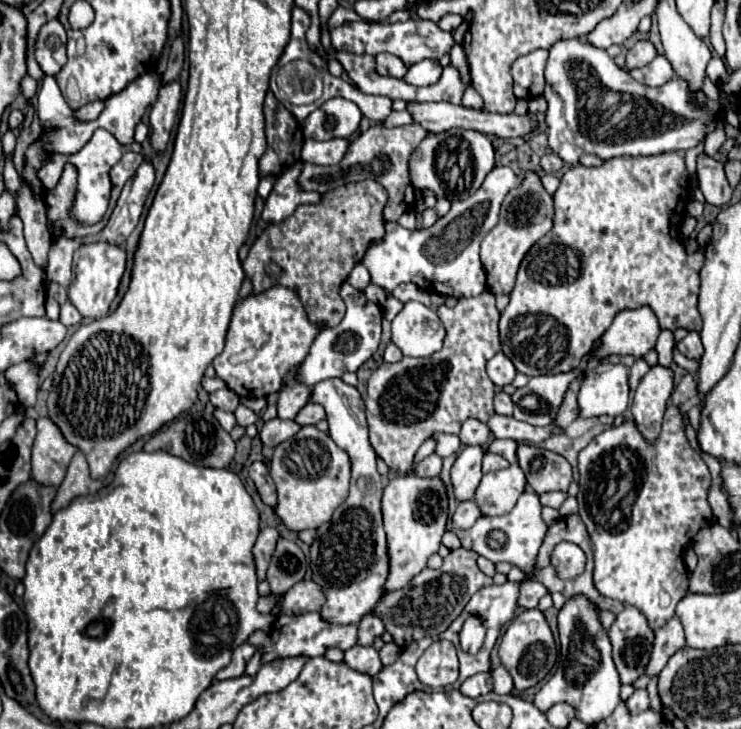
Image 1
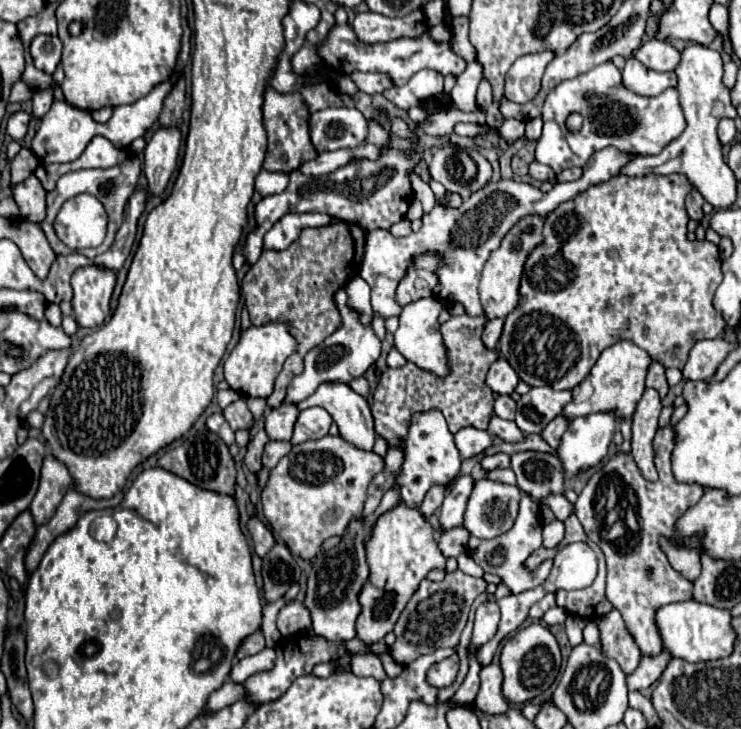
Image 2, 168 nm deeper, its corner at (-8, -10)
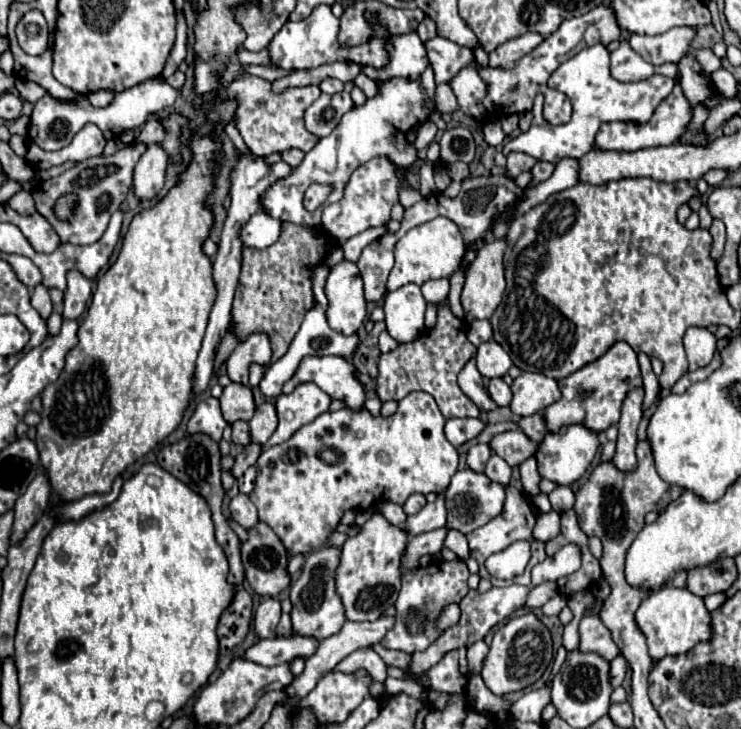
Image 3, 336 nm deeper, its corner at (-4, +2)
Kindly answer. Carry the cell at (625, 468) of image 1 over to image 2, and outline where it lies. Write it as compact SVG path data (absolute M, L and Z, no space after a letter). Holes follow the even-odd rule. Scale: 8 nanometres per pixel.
M687 404L675 408L677 412L671 418L671 424L663 430L659 430L653 438L653 450L655 450L655 468L659 474L657 482L647 482L633 464L633 458L629 454L615 454L609 462L605 462L587 482L583 492L579 494L577 502L573 504L573 512L579 518L585 534L589 540L593 540L605 554L607 560L607 600L621 612L625 626L629 634L633 636L635 644L639 646L643 656L657 656L661 648L661 638L657 636L657 626L653 624L653 612L665 604L671 602L683 602L693 596L693 584L685 580L679 572L671 568L665 554L659 550L657 538L665 536L667 540L673 538L673 524L677 522L677 516L685 512L685 508L691 508L697 504L697 500L703 496L703 488L697 488L697 484L677 484L673 480L669 456L675 444L675 436L671 426L685 416ZM643 512L643 516L641 516ZM633 514L637 518L637 532L627 532L623 536L617 536L615 540L609 540L609 530L617 520L623 520L627 526L627 518ZM653 568L653 576L645 576L645 572Z

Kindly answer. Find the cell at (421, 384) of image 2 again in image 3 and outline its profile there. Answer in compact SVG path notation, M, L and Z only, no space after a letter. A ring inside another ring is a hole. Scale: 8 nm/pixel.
M441 304L437 312L437 324L431 330L425 330L417 340L409 344L399 344L393 352L381 354L379 358L379 376L375 384L375 392L381 402L395 400L399 402L413 390L423 390L429 392L437 404L439 410L443 412L445 418L477 418L479 408L461 392L457 384L457 374L461 368L475 358L477 348L467 340L467 330L465 330L465 320L457 318L449 304Z

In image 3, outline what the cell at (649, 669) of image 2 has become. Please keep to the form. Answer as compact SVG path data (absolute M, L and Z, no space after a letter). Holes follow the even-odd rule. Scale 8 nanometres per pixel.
M617 656L611 662L611 684L613 684L613 688L617 688L617 686L623 684L627 672L629 672L629 664L625 664L625 658L623 656Z

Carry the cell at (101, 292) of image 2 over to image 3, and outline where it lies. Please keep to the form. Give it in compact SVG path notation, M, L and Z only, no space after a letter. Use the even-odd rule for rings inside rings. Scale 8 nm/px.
M77 270L67 272L67 290L65 290L65 306L63 306L63 318L65 320L77 320L87 308L87 300L91 298L93 282Z

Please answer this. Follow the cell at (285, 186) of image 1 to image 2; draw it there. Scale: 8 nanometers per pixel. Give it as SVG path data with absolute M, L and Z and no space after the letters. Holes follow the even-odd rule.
M289 212L281 220L277 220L273 228L263 236L263 248L265 250L285 250L299 238L303 228L319 228L319 226L327 226L329 222L331 222L331 216L327 214Z

